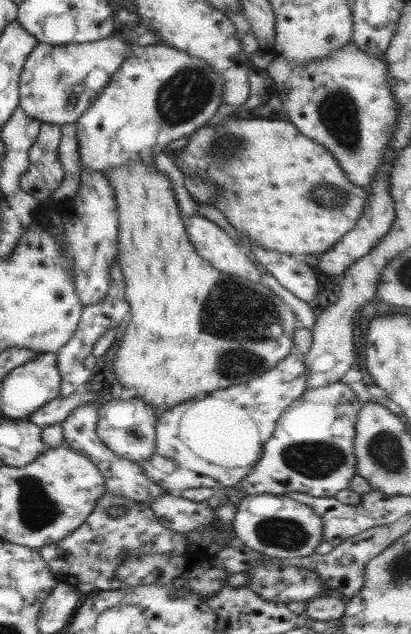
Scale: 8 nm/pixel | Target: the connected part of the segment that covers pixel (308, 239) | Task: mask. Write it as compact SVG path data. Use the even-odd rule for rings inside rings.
M230 116L216 127L207 124L199 127L188 137L185 147L175 152L178 155L175 164L184 175L198 175L223 190L216 201L217 209L237 231L267 251L291 255L327 251L355 225L368 200L369 188L353 186L333 153L305 137L289 121L235 119Z

